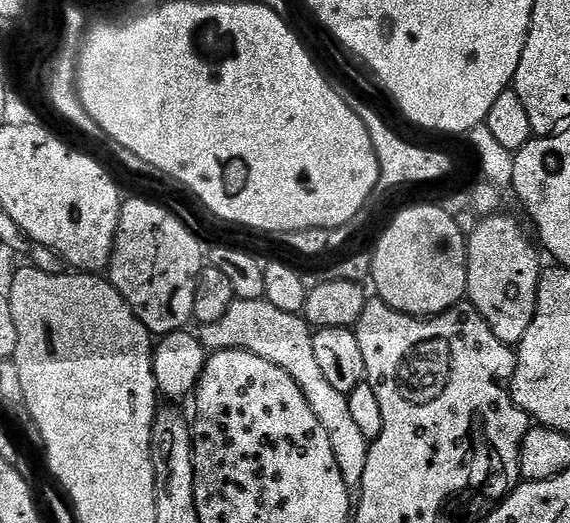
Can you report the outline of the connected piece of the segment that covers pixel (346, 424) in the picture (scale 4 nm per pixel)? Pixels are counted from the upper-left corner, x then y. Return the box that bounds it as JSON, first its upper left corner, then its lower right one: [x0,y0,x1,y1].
[199,299,371,491]

